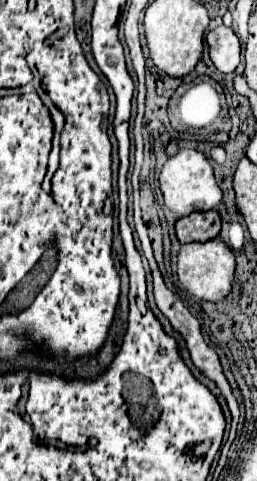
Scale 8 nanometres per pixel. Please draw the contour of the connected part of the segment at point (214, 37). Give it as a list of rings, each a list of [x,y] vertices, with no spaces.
[[[219,25],[205,35],[205,41],[209,45],[209,57],[213,65],[221,73],[233,73],[235,67],[239,65],[239,51],[241,51],[241,41],[233,33],[233,29]]]

